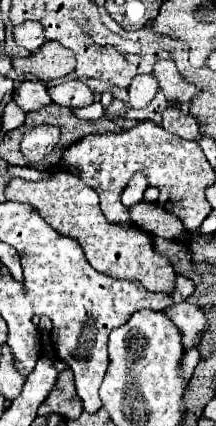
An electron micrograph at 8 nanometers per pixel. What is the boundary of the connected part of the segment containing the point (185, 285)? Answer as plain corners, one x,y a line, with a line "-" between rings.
176,276
176,290
174,290
170,296
174,298
174,302
184,302
190,294
192,294
192,282
188,278
182,278
182,276

